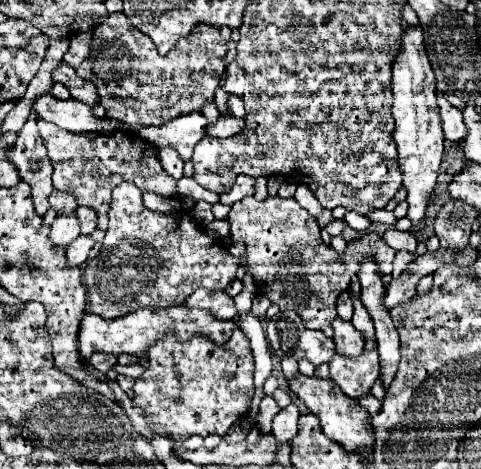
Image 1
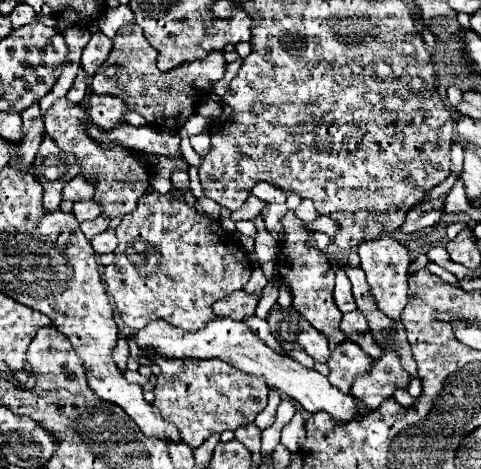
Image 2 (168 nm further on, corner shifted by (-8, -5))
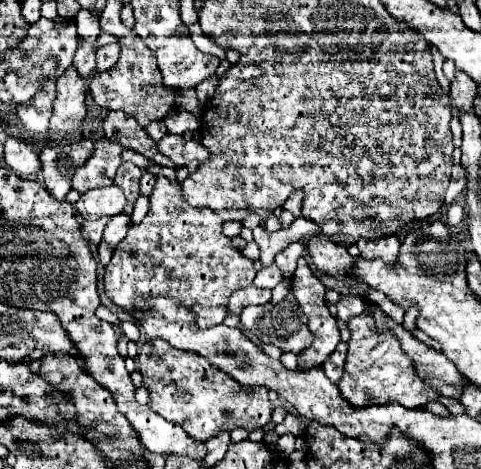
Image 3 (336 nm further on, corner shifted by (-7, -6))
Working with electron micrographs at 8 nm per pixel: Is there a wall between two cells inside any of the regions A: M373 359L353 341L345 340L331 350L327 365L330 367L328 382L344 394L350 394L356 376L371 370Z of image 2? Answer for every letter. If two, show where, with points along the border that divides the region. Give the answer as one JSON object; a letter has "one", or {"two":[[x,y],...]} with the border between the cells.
{"A":"one"}

